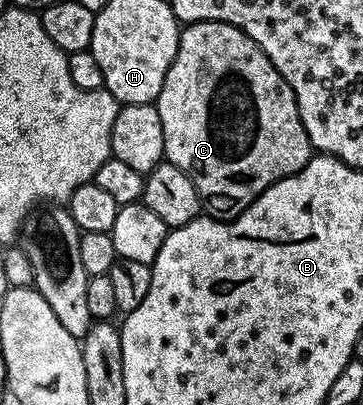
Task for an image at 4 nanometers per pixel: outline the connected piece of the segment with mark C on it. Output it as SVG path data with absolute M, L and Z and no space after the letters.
M191 22L180 31L175 60L163 80L163 88L159 92L155 105L159 112L159 120L163 120L165 158L171 164L183 168L183 172L187 172L187 176L191 176L201 197L204 213L208 217L218 220L232 220L239 217L264 190L271 188L271 184L299 172L309 163L311 147L307 132L303 128L303 120L299 116L295 92L289 87L287 80L283 80L283 76L275 68L275 64L271 64L271 60L265 55L263 48L259 48L259 44L255 44L255 40L251 40L239 28L226 22Z

